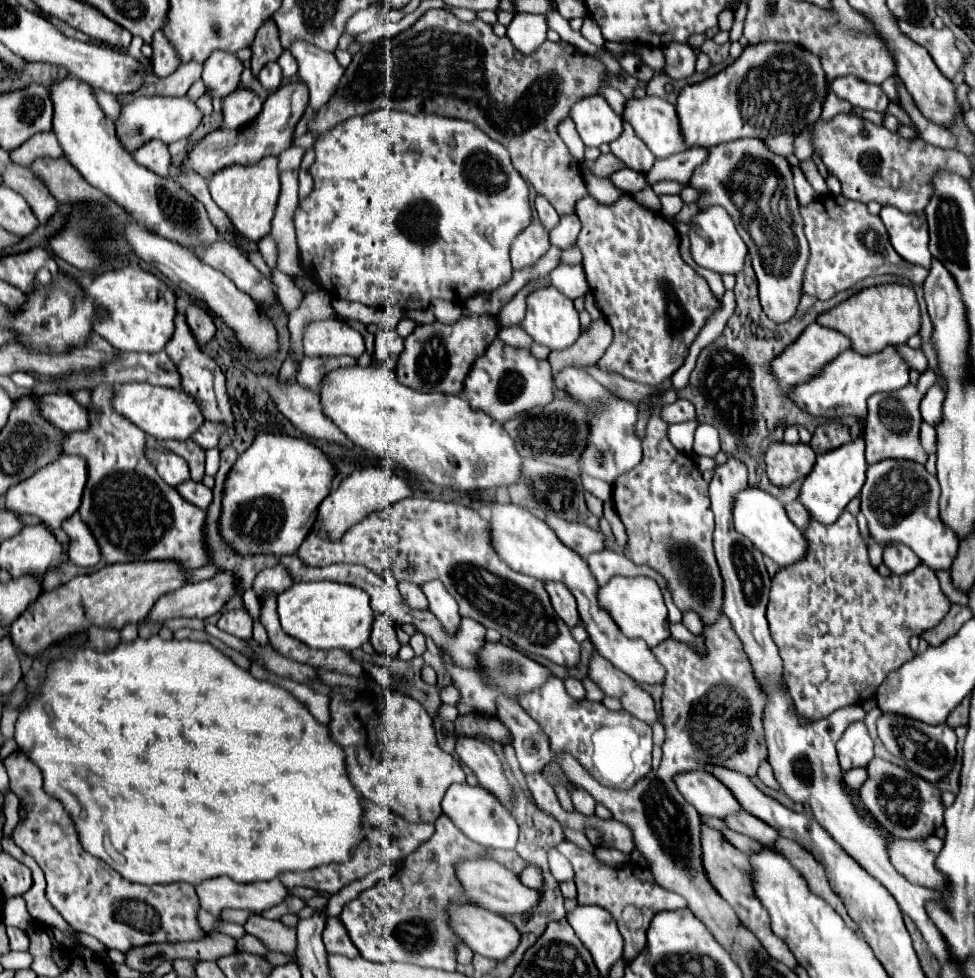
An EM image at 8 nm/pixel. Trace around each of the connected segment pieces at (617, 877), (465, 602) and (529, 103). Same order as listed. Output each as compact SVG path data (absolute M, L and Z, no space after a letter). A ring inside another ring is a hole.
M560 842L556 848L560 854L564 854L568 858L568 862L574 868L574 884L578 890L578 904L600 906L600 908L608 910L612 914L612 918L616 920L620 934L624 938L624 958L628 962L634 960L634 956L638 956L638 952L642 952L642 948L646 946L646 930L648 930L648 924L656 912L660 912L660 910L684 910L686 908L686 900L682 900L682 896L678 896L674 892L664 890L654 880L654 876L648 868L642 868L636 864L634 866L622 866L622 868L602 866L596 862L596 858L590 852L578 848L572 842ZM628 906L634 906L642 916L642 926L638 930L630 930L626 926L626 922L622 922L622 910L626 910Z
M404 498L390 504L386 510L366 516L354 524L340 540L326 540L310 530L298 548L298 556L310 566L330 566L338 562L360 564L372 568L372 542L374 548L384 552L392 562L392 572L398 582L406 580L422 584L422 570L428 570L430 580L440 580L460 606L460 616L480 622L484 628L498 630L504 638L524 652L544 656L554 664L572 668L580 660L580 644L572 638L570 628L556 616L544 584L530 576L514 572L502 564L486 540L486 520L476 510L432 498Z
M428 10L414 26L402 34L388 38L386 42L376 40L372 44L364 44L362 50L354 54L352 64L346 68L334 98L326 108L322 108L322 112L314 114L314 120L308 124L308 128L316 134L326 132L352 116L378 108L404 110L412 114L426 112L468 120L508 150L514 168L522 178L528 180L538 196L544 196L558 210L558 214L572 214L576 200L588 194L580 164L574 162L564 144L544 144L544 140L548 140L546 136L556 138L556 126L562 118L568 116L570 104L584 96L600 94L606 76L608 70L598 58L582 54L568 42L544 42L532 54L522 54L512 46L508 36L496 36L492 26L484 24L482 20L462 22L444 10Z

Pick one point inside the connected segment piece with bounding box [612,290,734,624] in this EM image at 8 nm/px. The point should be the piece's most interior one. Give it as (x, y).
(664, 504)

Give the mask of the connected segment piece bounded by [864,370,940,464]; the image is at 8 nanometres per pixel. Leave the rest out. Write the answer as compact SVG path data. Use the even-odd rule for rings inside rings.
M928 370L920 376L918 384L908 384L906 388L900 388L898 392L880 392L870 396L868 400L868 424L864 430L866 440L866 460L868 464L876 464L886 458L896 460L912 460L918 464L926 464L928 454L924 452L920 444L920 426L922 426L922 414L920 414L920 402L928 388L938 384L938 374Z

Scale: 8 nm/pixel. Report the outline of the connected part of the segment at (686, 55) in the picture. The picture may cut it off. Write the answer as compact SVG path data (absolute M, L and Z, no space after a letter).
M668 44L664 48L664 68L662 74L666 74L670 80L684 80L694 74L696 66L696 54L688 44Z

